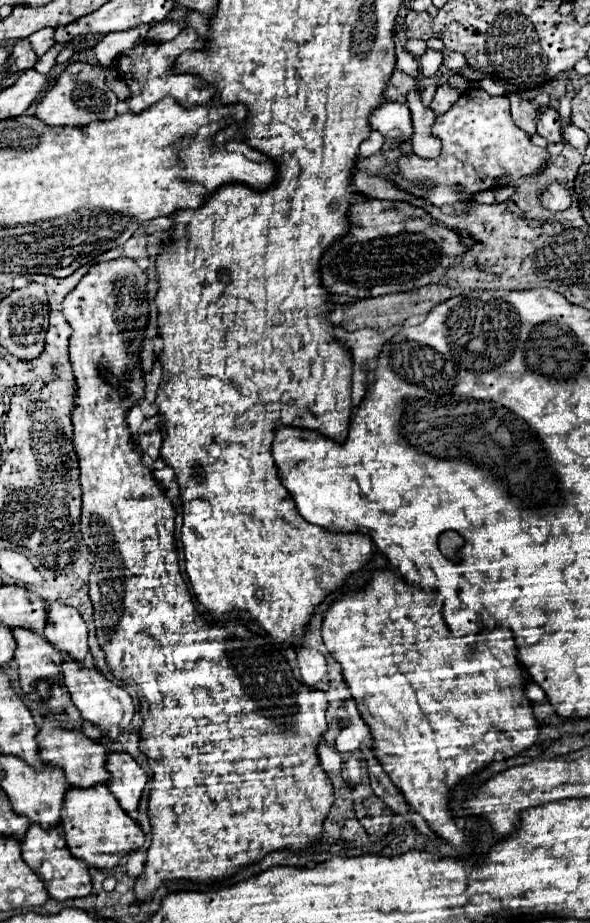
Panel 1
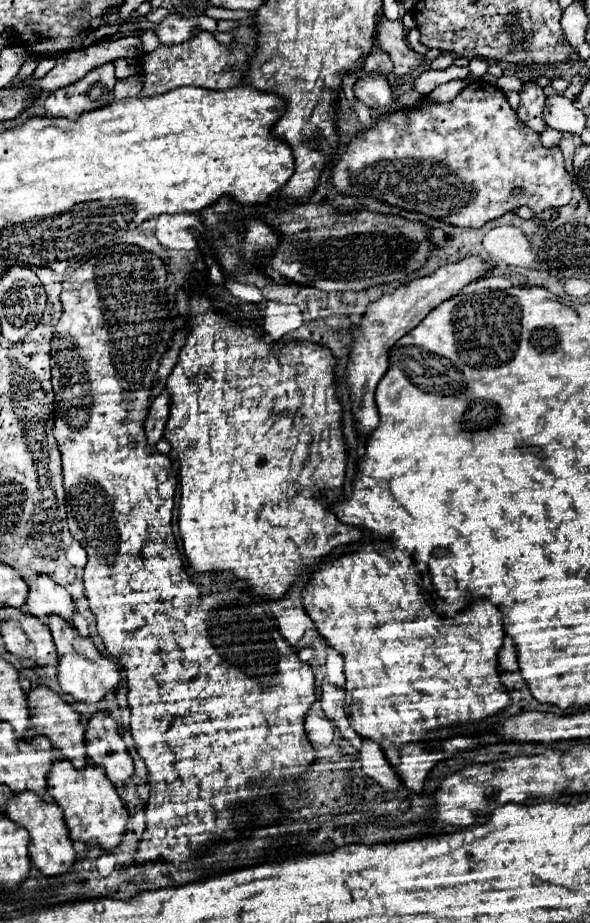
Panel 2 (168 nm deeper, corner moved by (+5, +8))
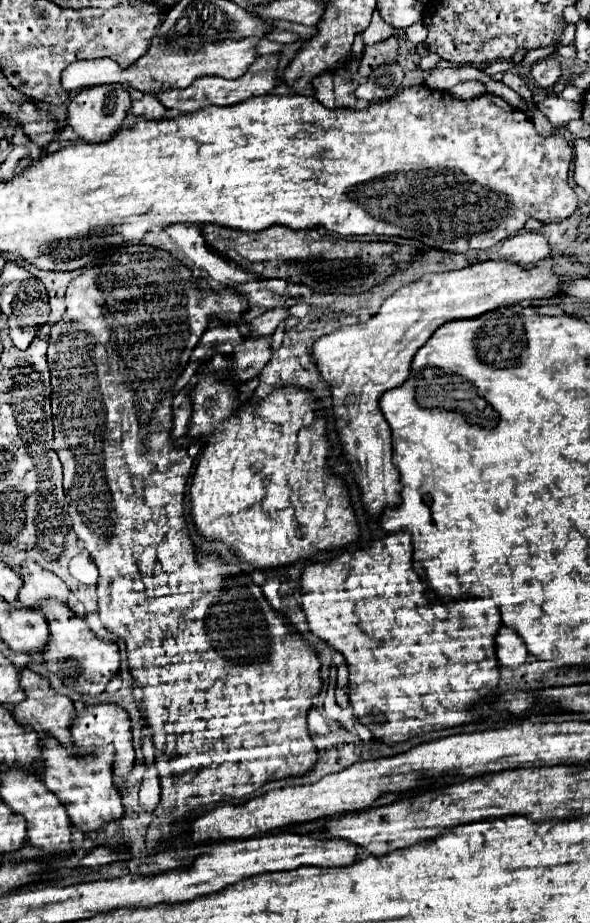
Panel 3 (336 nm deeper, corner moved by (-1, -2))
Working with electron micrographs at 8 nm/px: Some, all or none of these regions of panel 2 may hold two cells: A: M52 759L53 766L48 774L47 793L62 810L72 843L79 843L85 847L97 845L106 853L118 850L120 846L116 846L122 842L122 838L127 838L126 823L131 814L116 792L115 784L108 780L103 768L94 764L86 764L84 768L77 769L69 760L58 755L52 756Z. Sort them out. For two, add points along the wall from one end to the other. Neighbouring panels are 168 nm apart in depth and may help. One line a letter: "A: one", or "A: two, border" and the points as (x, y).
A: one

